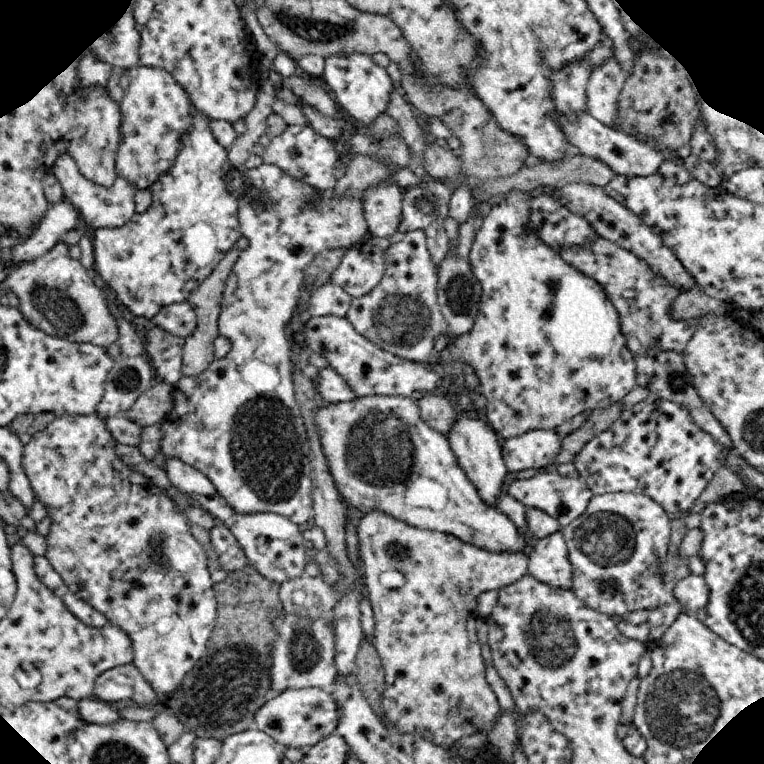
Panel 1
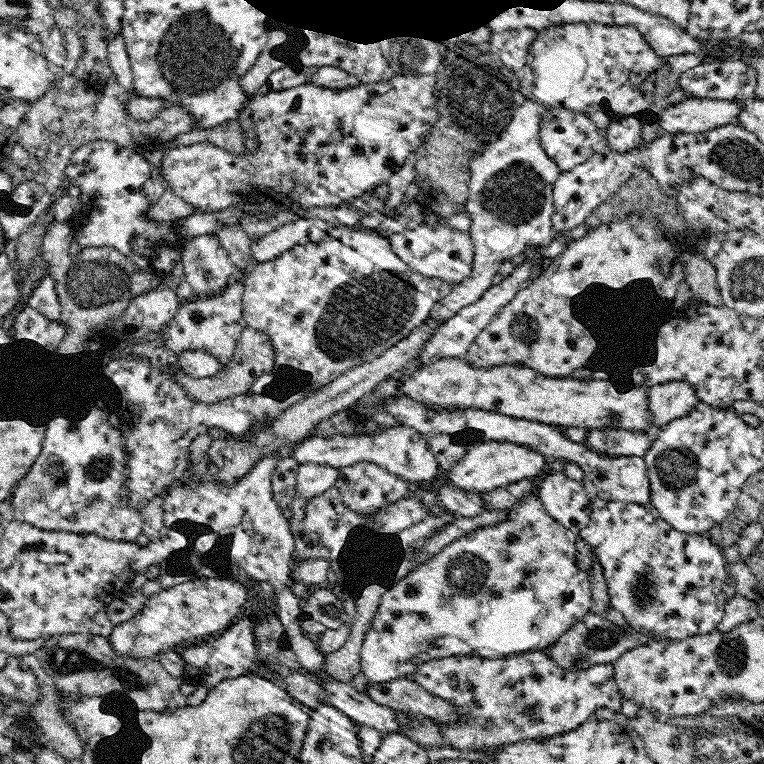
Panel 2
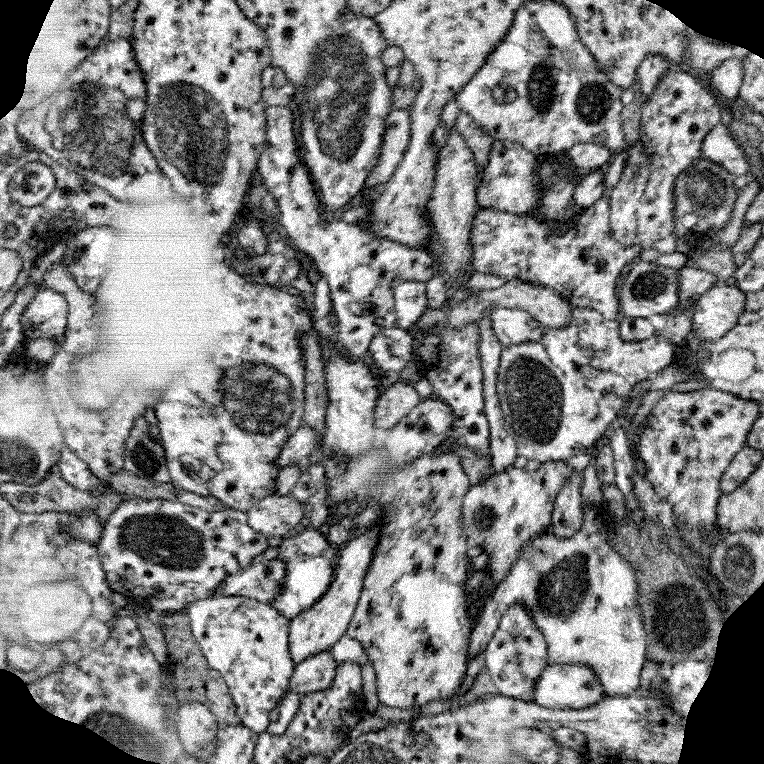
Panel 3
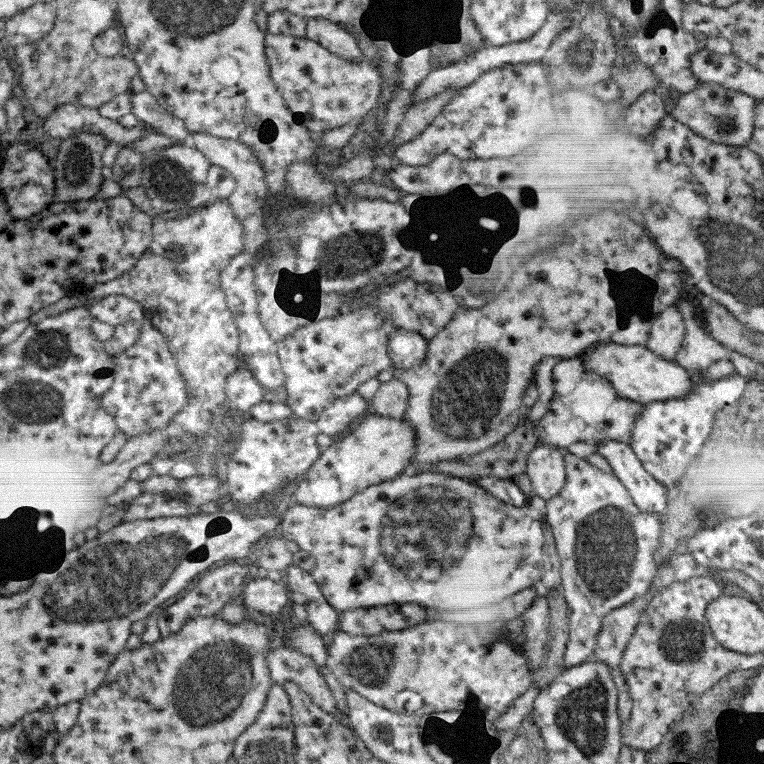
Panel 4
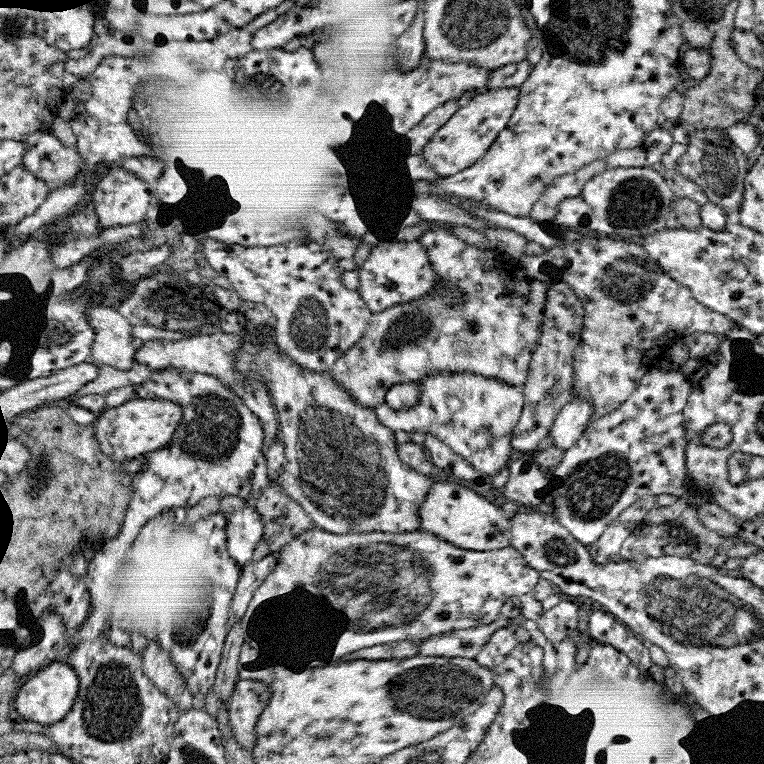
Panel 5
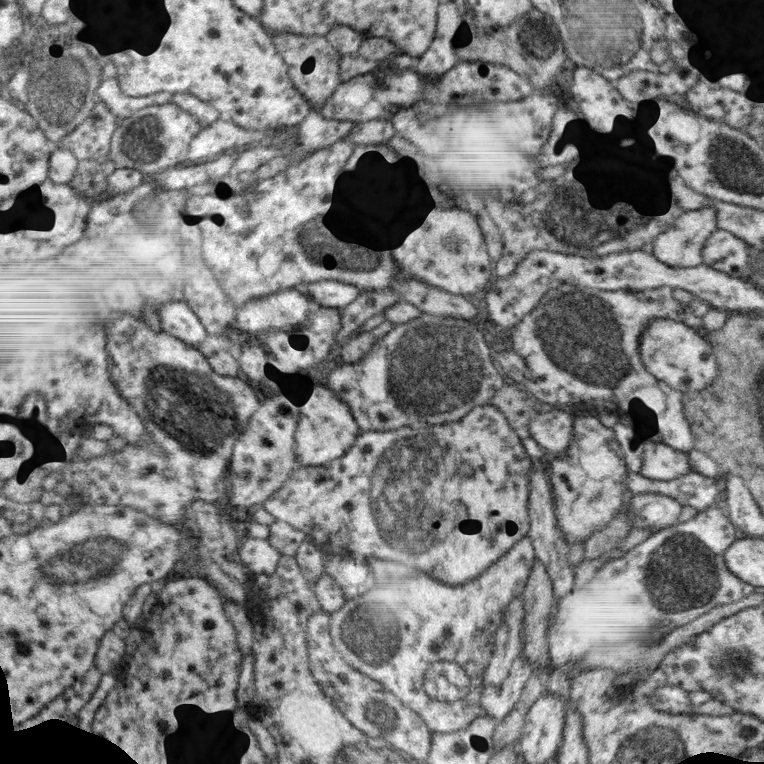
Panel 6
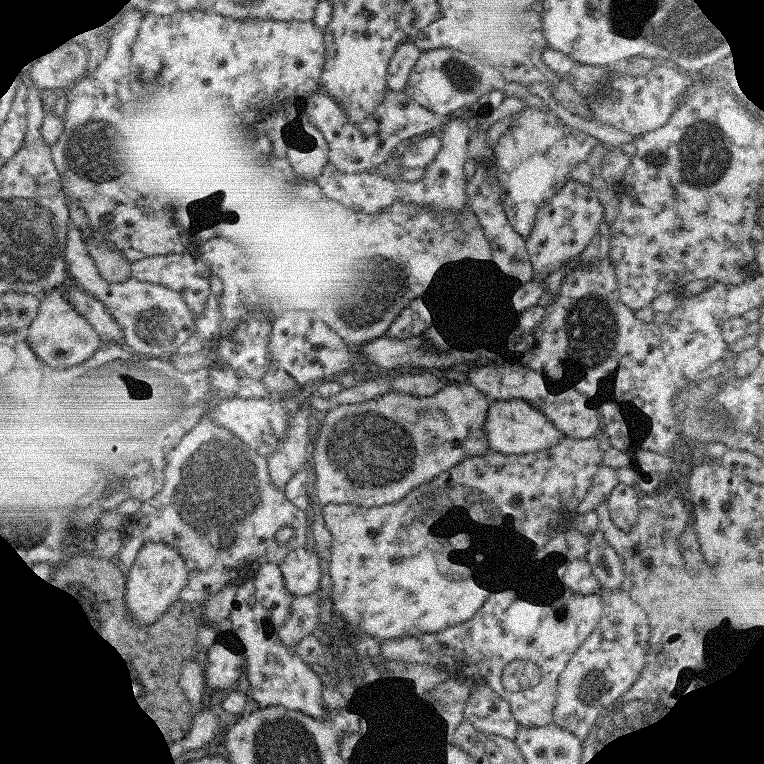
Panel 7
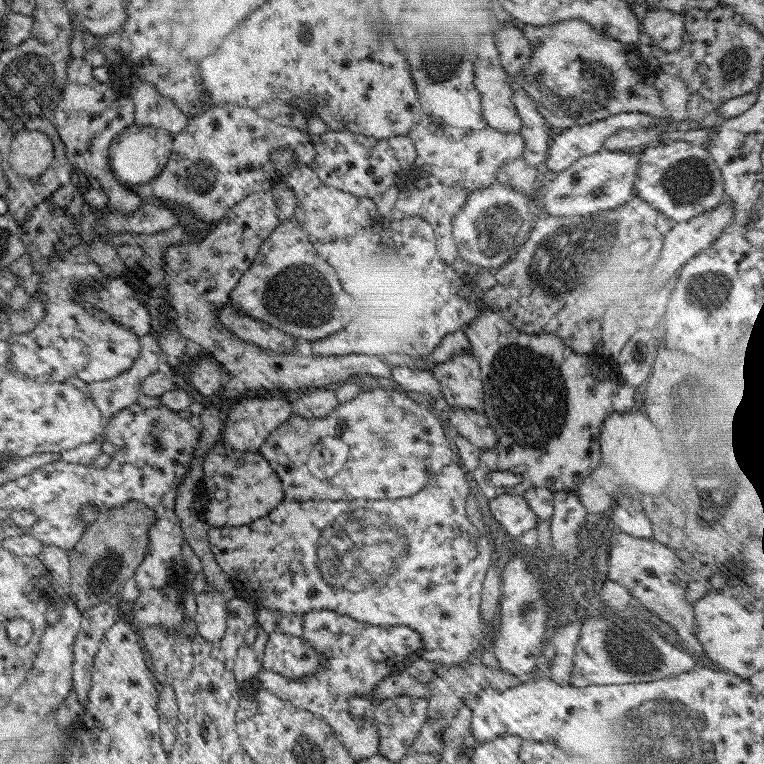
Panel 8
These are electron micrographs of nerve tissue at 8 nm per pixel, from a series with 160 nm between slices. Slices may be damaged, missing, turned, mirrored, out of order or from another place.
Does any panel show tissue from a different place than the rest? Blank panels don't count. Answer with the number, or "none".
none

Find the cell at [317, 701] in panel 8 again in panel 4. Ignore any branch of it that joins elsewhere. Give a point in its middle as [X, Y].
[437, 667]

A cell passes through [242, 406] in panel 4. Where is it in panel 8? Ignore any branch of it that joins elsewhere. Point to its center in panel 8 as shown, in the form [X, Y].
[78, 343]

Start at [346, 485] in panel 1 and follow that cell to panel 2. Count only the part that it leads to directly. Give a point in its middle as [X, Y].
[515, 390]

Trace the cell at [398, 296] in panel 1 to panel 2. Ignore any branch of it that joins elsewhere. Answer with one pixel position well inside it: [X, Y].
[364, 486]

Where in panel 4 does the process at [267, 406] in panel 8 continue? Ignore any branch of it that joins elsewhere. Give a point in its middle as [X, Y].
[1, 656]

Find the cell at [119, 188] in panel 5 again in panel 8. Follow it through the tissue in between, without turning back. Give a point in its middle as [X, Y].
[677, 177]

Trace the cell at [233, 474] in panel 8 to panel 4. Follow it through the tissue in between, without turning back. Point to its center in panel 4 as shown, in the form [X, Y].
[380, 448]

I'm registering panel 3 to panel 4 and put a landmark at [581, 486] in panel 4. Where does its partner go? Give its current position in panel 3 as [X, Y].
[235, 543]

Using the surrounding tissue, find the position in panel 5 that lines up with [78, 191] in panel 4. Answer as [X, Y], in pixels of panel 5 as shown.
[724, 215]

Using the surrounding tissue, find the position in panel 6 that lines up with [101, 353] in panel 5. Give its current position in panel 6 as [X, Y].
[684, 261]

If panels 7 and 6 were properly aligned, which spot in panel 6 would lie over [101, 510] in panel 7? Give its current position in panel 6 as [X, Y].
[689, 284]

